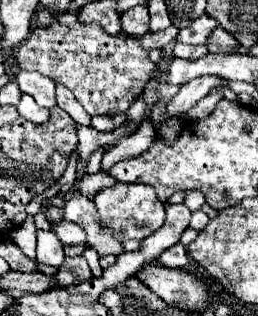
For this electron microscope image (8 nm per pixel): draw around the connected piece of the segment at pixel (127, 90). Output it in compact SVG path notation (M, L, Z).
M54 22L46 28L34 28L20 44L16 62L22 70L36 70L54 82L68 86L90 116L114 116L126 112L158 68L138 38L130 38L130 34L122 32L106 34L96 22Z

